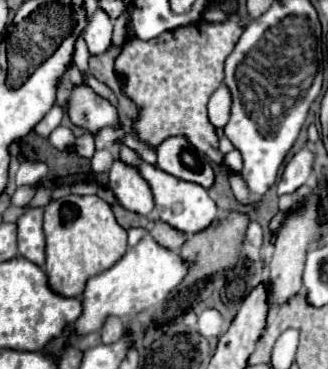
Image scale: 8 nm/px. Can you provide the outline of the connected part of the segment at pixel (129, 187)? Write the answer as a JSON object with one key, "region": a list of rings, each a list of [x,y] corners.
{"region":[[[115,160],[109,170],[109,186],[115,192],[119,204],[131,212],[147,216],[153,210],[153,192],[137,168]]]}

